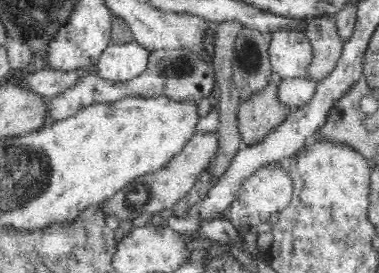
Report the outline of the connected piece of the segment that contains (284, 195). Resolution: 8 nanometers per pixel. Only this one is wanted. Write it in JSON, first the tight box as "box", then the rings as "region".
{"box":[226,164,293,234],"region":[[[282,164],[266,165],[251,173],[240,185],[240,189],[226,211],[226,218],[240,234],[270,232],[279,213],[291,202],[293,179]]]}

